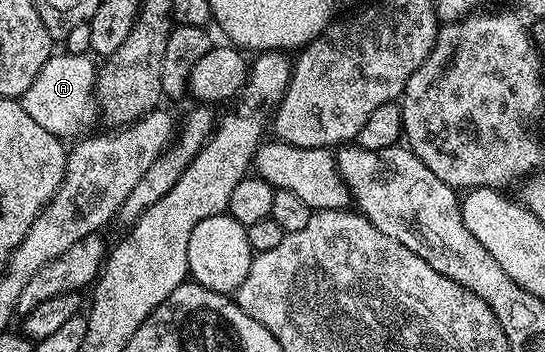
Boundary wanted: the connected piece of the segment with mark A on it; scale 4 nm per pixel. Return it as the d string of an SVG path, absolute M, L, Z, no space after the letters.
M55 52L48 63L40 67L40 75L32 79L32 85L22 93L24 111L28 111L44 131L52 131L63 139L78 139L94 120L99 120L100 106L94 96L96 65L90 59L80 53Z

